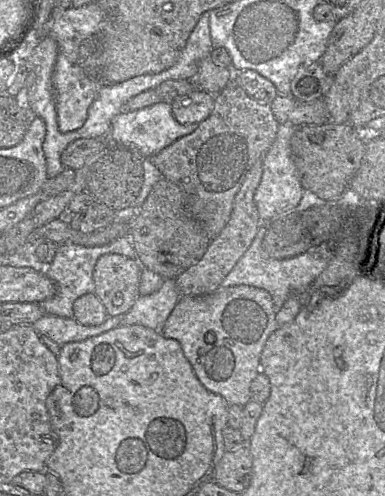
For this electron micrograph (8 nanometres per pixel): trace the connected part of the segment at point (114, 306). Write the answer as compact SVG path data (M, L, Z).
M104 254L93 271L94 293L104 305L108 316L126 314L139 293L142 266L137 259L120 254Z

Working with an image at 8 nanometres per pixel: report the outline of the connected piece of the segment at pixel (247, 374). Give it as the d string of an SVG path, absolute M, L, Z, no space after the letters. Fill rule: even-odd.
M219 287L203 296L181 296L161 334L179 342L199 382L220 395L228 405L244 406L251 400L250 385L260 372L260 357L269 336L279 328L271 295L259 288Z

